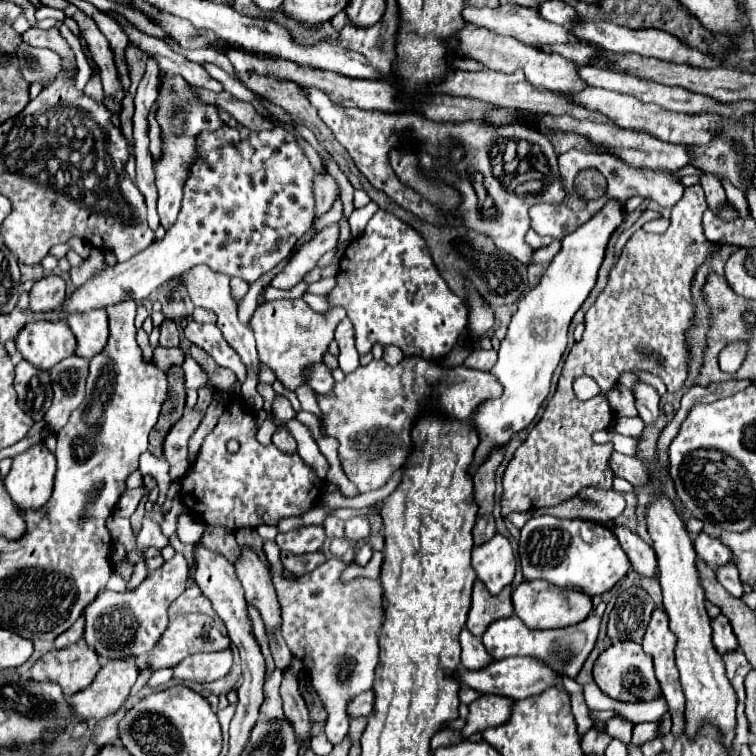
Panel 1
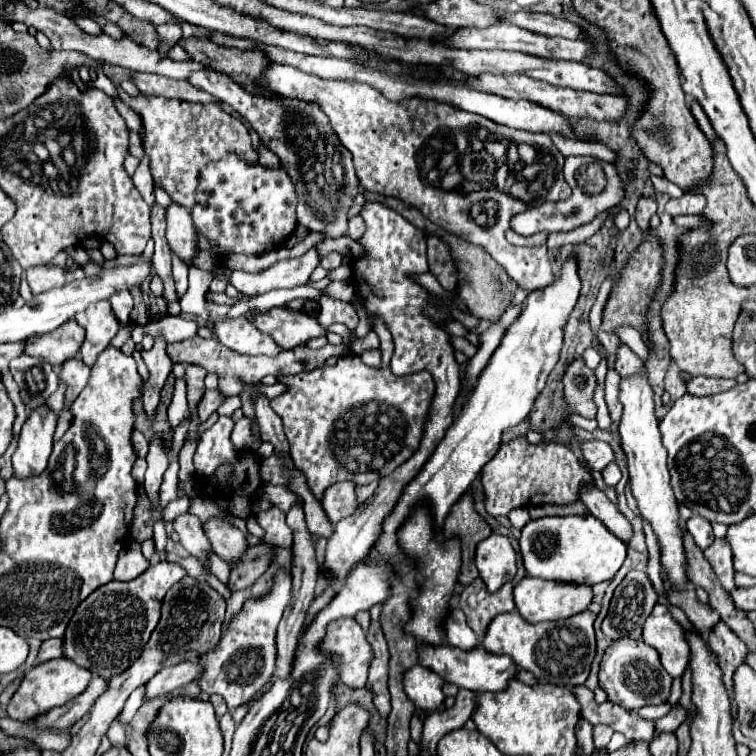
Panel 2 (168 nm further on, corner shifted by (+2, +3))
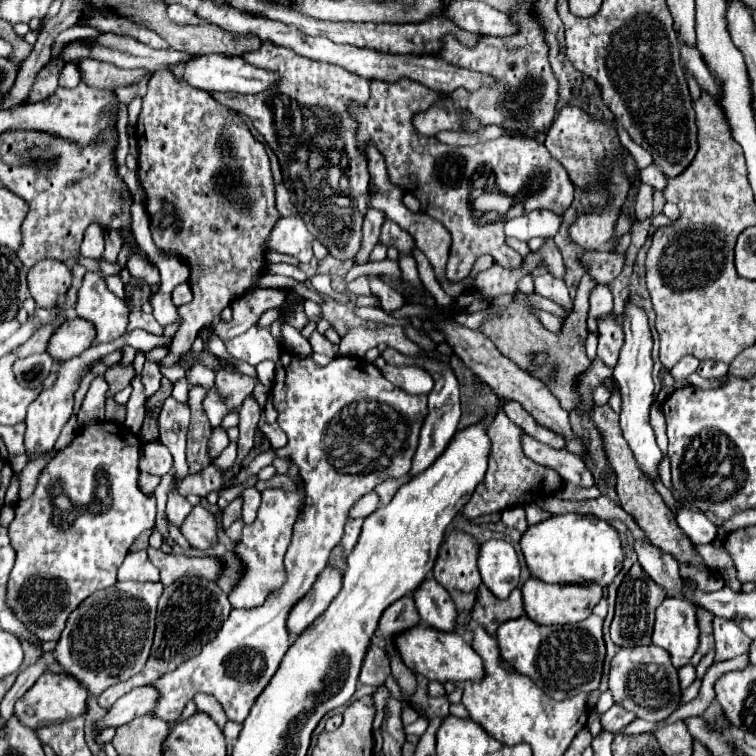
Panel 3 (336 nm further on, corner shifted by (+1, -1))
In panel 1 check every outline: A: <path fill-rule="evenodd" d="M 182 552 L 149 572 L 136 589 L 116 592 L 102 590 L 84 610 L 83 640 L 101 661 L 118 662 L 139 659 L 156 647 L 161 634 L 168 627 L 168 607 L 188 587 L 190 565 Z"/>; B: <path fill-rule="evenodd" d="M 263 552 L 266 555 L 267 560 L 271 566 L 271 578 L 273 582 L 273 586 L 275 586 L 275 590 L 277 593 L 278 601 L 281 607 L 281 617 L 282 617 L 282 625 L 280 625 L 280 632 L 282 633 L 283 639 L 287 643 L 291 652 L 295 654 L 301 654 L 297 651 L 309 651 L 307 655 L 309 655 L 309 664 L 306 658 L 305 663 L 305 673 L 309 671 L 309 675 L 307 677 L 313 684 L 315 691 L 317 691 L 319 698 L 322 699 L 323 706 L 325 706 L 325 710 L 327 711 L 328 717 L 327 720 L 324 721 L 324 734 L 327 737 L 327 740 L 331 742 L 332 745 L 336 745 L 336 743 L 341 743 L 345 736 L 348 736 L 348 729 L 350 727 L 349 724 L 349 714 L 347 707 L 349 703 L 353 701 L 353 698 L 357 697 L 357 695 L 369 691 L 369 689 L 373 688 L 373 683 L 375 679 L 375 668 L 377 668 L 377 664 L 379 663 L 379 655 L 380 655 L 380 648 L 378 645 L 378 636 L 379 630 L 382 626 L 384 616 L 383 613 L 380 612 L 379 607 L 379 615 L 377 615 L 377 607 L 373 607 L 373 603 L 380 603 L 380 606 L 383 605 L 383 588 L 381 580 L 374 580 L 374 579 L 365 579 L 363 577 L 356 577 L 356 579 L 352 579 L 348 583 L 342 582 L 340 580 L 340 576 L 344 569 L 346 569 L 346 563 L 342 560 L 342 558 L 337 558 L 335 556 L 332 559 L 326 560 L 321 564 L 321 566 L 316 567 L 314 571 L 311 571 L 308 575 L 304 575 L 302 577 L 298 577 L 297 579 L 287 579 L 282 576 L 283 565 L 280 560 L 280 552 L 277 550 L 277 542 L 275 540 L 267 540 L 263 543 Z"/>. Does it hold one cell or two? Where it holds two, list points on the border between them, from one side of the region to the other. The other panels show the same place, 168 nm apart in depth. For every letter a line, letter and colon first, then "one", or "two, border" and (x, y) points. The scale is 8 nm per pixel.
A: one
B: one

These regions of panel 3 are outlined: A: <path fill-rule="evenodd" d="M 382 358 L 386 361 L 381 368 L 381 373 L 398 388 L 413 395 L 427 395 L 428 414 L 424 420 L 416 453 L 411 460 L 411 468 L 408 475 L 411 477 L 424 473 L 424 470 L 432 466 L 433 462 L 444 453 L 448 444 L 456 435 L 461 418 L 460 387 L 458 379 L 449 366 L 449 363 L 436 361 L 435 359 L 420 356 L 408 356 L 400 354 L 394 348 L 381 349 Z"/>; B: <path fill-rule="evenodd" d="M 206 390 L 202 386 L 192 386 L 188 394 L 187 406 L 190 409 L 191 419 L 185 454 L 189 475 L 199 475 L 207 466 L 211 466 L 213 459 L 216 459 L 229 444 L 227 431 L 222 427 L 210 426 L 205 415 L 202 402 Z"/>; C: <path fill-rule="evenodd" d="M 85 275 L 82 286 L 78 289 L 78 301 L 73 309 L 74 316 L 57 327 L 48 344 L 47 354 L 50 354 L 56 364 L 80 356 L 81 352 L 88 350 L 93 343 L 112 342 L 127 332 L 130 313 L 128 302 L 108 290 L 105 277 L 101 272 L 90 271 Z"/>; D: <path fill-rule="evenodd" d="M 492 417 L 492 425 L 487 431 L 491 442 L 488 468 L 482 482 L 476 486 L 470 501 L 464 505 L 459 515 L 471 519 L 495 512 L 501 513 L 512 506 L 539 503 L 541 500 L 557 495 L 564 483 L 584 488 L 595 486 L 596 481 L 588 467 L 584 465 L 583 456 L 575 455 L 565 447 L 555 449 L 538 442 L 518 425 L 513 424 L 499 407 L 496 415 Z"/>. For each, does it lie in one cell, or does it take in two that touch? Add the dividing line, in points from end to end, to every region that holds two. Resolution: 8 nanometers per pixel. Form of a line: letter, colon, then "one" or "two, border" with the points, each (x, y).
A: two, border (386, 363), (421, 366), (429, 374), (433, 382), (432, 389), (428, 395)
B: two, border (213, 428), (208, 436), (207, 444), (208, 454), (213, 458)
C: two, border (74, 316), (83, 317), (92, 323), (95, 331), (95, 342)
D: two, border (522, 430), (519, 438), (521, 450), (533, 461), (551, 467), (565, 482)

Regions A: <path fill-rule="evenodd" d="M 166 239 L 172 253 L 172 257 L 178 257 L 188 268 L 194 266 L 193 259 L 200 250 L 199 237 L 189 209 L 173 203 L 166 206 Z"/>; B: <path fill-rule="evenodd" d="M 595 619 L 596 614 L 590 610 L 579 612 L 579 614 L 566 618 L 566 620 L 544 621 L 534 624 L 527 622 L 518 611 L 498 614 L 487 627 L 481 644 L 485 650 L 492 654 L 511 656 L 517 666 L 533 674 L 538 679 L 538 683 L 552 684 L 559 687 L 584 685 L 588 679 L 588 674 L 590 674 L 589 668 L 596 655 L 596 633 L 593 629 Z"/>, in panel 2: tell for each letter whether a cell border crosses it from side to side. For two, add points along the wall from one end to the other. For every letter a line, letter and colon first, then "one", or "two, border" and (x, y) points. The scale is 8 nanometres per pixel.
A: one
B: one

